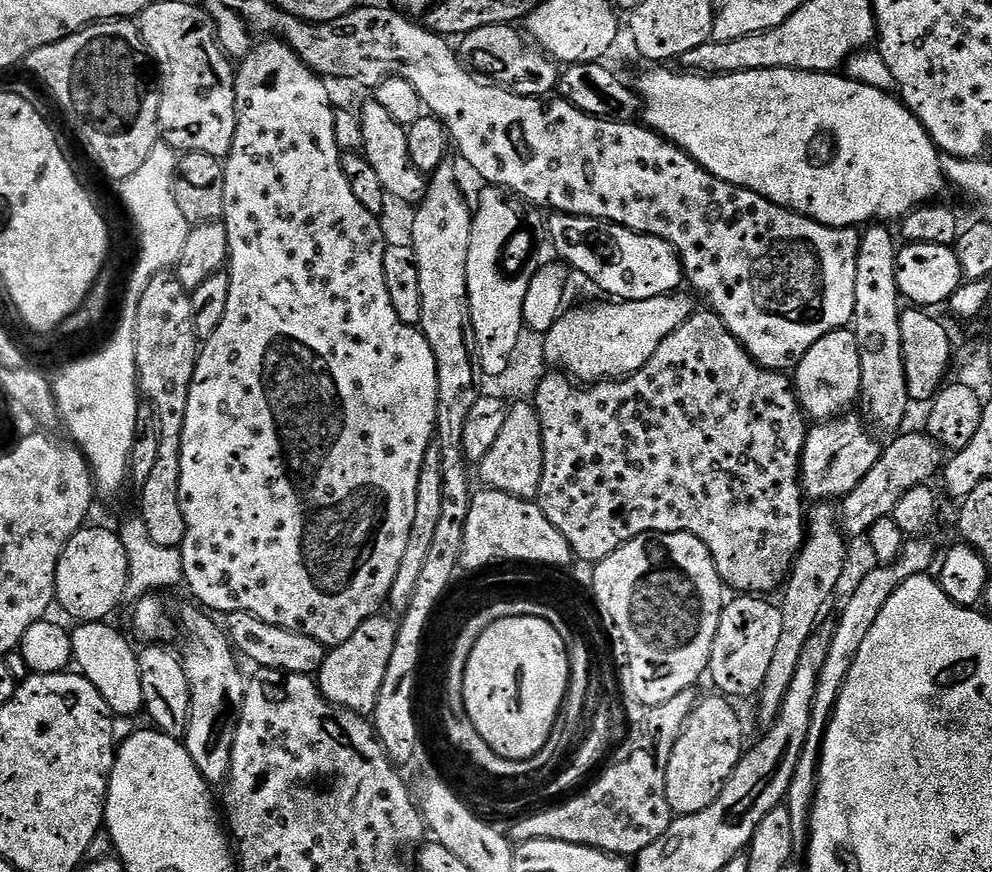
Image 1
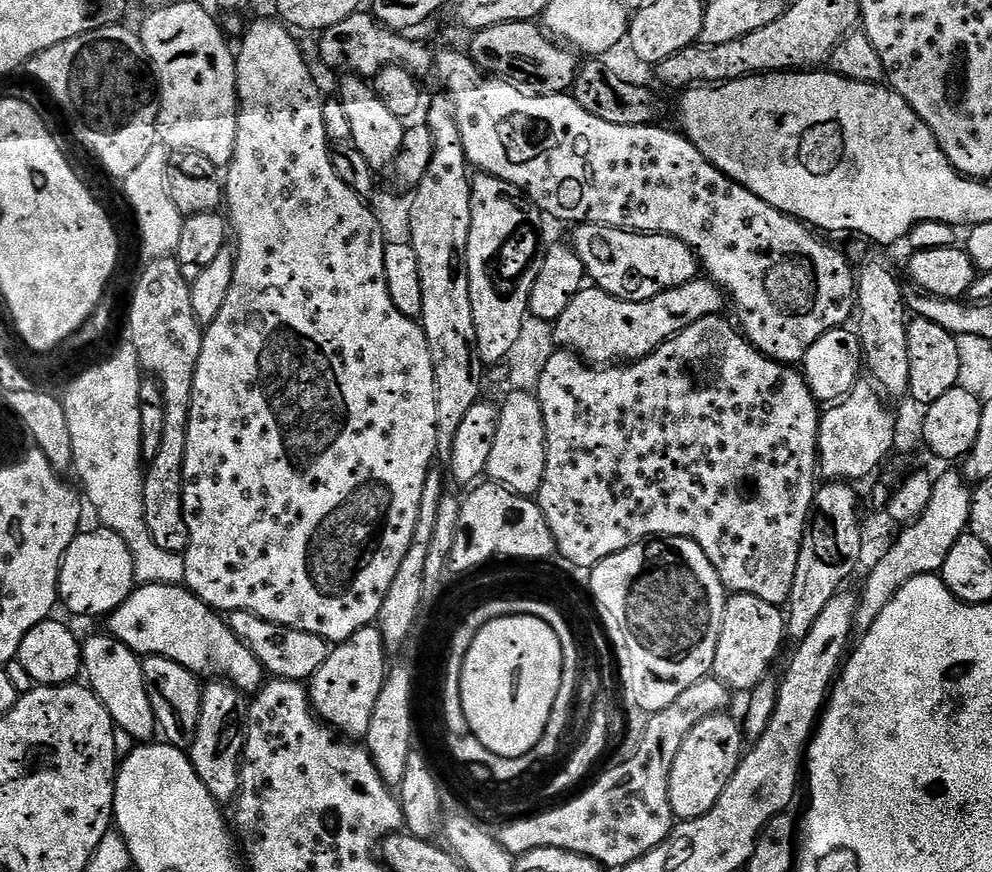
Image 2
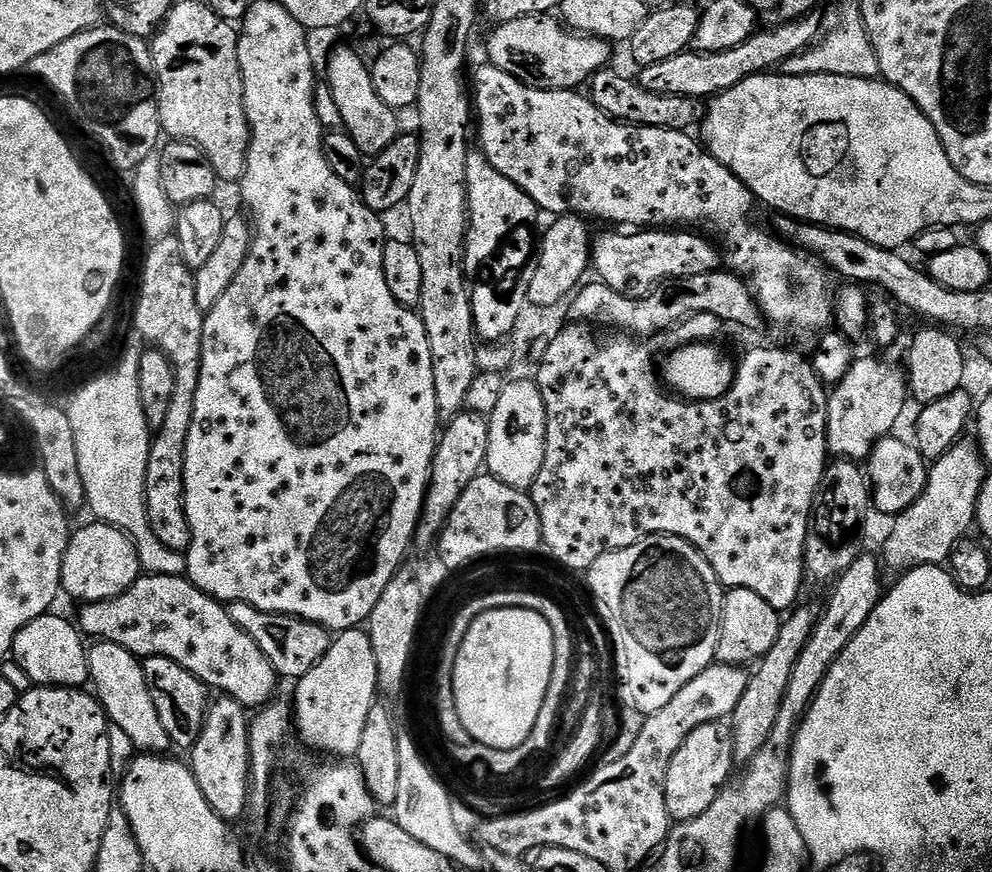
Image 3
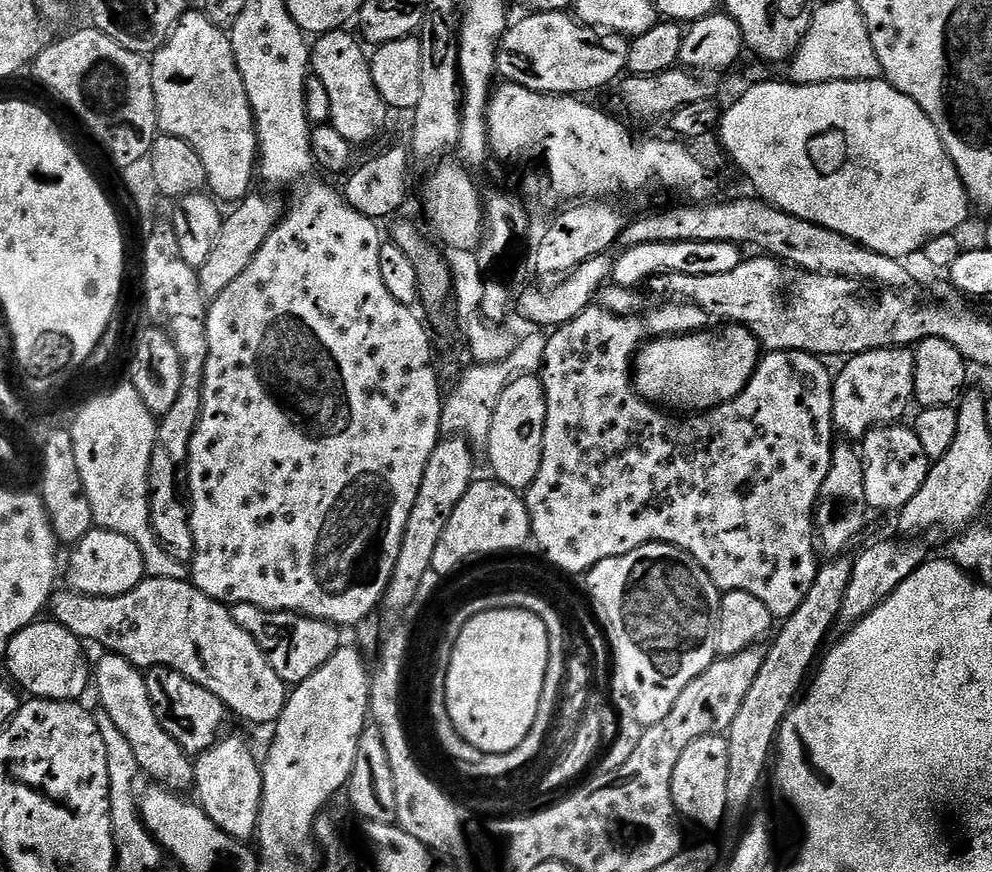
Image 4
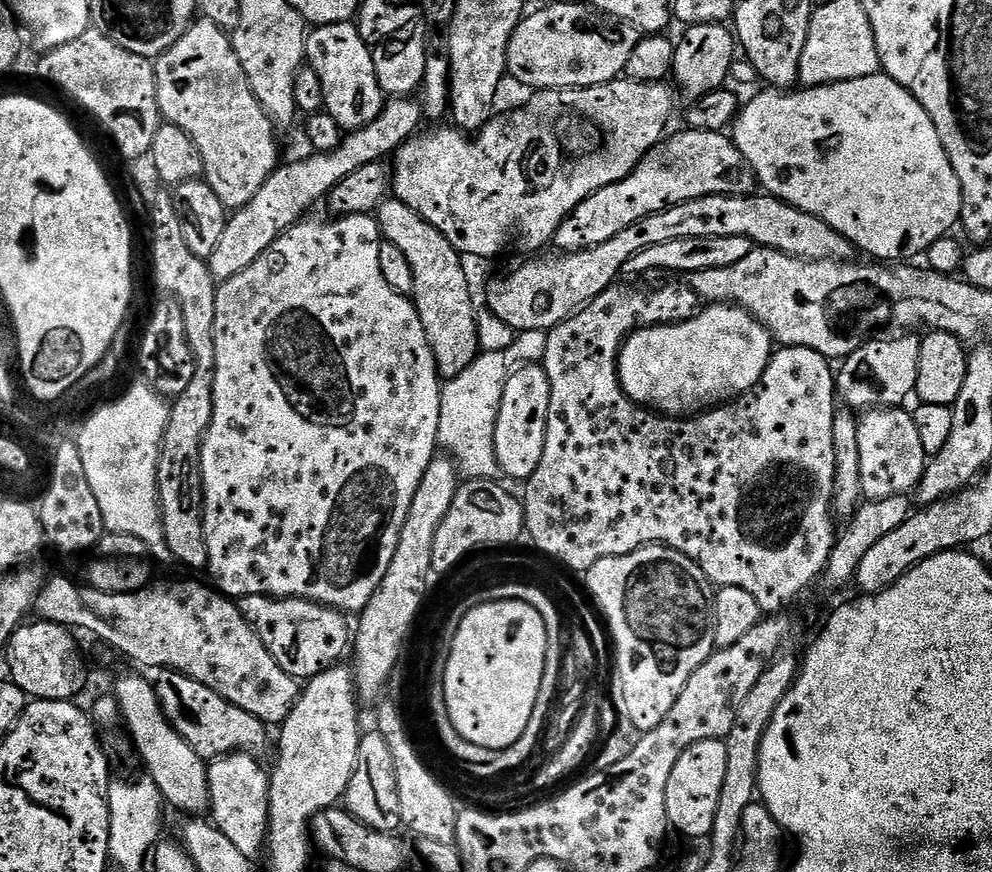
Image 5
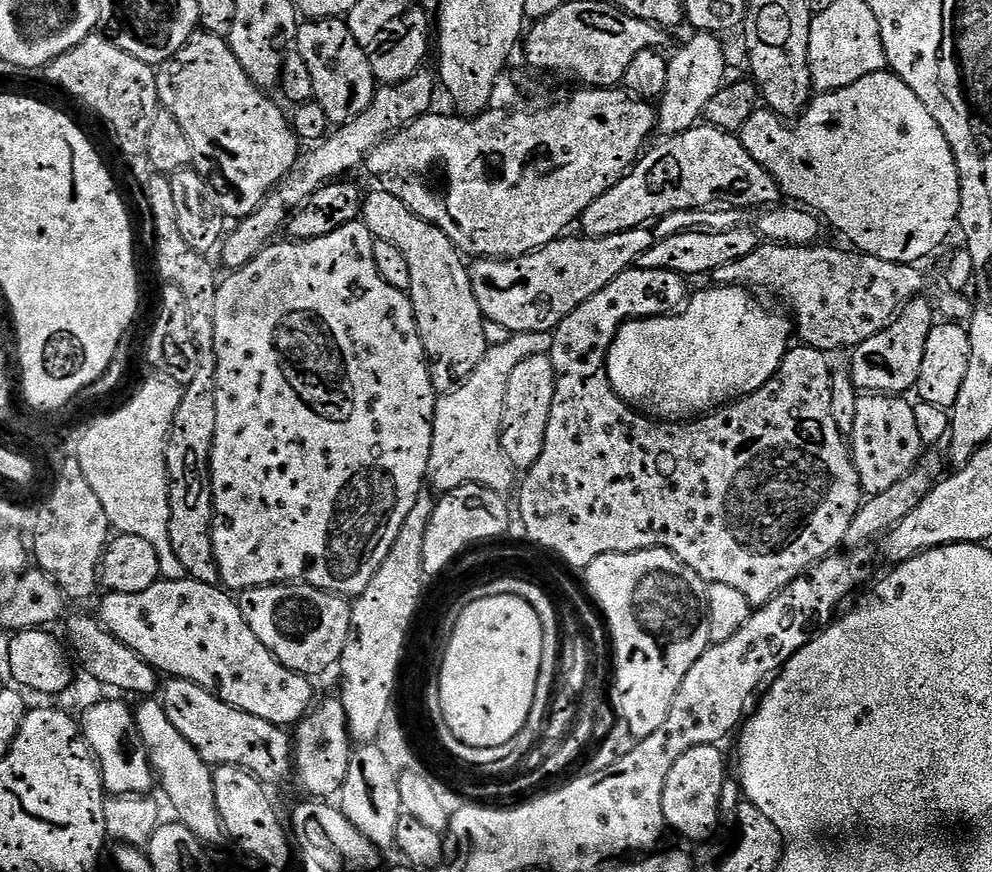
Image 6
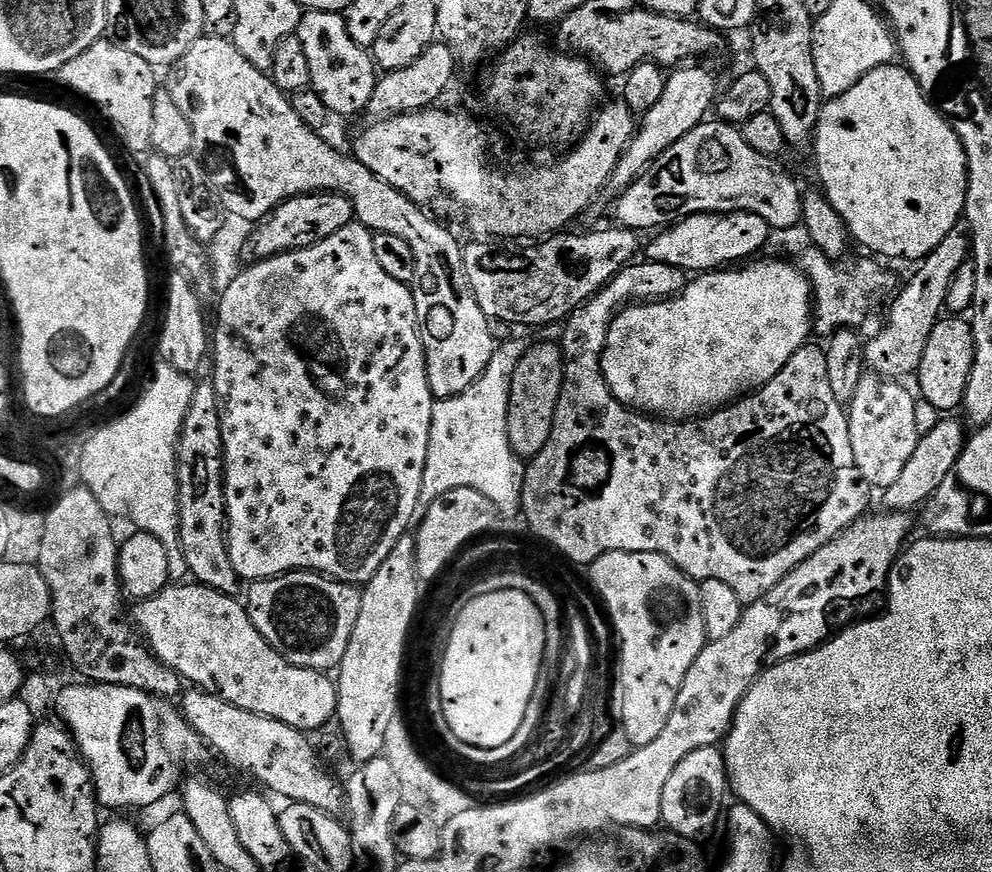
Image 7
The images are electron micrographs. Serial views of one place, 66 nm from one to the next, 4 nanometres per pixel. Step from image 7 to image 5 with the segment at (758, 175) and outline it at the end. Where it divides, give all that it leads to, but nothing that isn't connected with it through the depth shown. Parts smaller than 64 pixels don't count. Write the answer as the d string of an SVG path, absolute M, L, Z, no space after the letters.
M683 130L651 148L634 171L617 184L606 186L586 202L579 204L558 226L555 247L561 253L580 252L602 242L610 242L614 234L622 234L626 226L642 222L658 210L678 206L694 198L707 196L751 196L757 191L756 175L742 158L731 135L724 132Z

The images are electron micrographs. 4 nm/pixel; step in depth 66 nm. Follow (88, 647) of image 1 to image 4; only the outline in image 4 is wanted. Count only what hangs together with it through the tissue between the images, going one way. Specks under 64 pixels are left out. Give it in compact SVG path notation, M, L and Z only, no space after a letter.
M104 654L104 657L100 660L100 665L97 666L96 664L94 668L94 692L95 690L100 695L99 707L110 714L118 729L122 730L123 736L130 742L130 747L134 750L137 762L140 763L141 773L147 774L149 772L154 779L160 780L156 782L170 790L191 789L195 785L196 769L193 757L184 752L182 746L178 746L178 742L174 742L174 738L170 738L170 734L166 734L166 730L158 722L158 714L150 702L148 681L141 669L134 667L126 658L115 654Z

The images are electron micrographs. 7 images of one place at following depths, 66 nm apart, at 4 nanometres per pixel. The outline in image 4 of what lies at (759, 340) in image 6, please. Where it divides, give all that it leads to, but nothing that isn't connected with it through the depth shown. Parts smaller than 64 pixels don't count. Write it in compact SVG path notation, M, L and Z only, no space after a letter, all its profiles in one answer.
M725 323L716 327L720 328L649 339L636 353L636 391L649 404L680 414L707 412L709 408L722 406L742 394L760 363L761 346L754 334L740 324Z

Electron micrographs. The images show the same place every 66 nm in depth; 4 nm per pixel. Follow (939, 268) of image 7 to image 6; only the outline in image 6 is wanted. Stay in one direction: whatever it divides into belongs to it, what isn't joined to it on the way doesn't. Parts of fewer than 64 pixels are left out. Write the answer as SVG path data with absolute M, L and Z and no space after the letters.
M917 298L908 301L903 308L900 309L895 320L888 325L884 331L874 334L870 338L866 338L866 342L862 342L851 353L852 364L850 363L850 371L852 380L855 382L857 389L864 394L908 394L915 389L918 382L918 370L922 370L922 353L926 351L926 338L930 334L934 323L934 308L924 301L924 298Z

